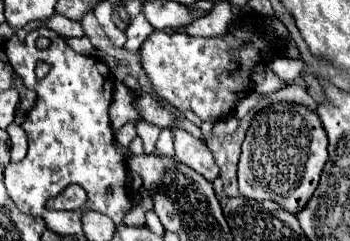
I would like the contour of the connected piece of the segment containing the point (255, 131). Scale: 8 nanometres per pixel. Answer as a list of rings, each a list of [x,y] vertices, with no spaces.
[[[275,102],[259,110],[249,124],[239,160],[239,192],[245,198],[269,198],[295,214],[313,196],[325,160],[327,132],[317,112],[295,102]]]

